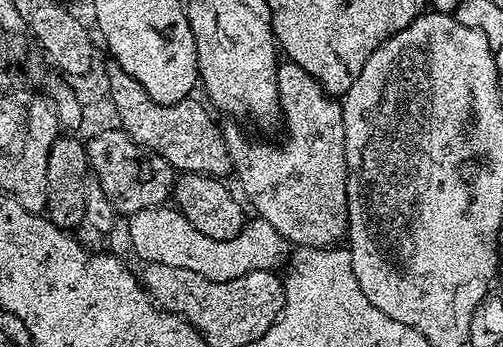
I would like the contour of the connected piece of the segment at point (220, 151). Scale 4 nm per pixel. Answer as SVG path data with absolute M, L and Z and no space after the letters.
M109 61L106 69L110 94L124 119L121 129L139 146L146 148L151 154L162 156L162 160L166 160L177 172L209 174L211 178L221 180L233 173L221 125L217 125L212 119L213 111L203 101L195 102L195 97L189 96L180 102L163 106L150 100L146 88L142 88L142 84L138 84L138 80L134 80L134 76L130 76L130 72L123 70L118 63Z

